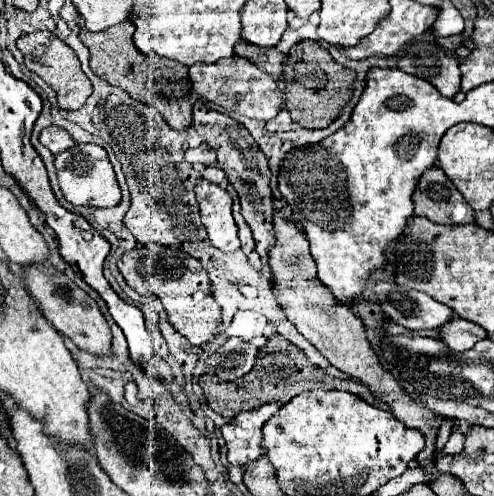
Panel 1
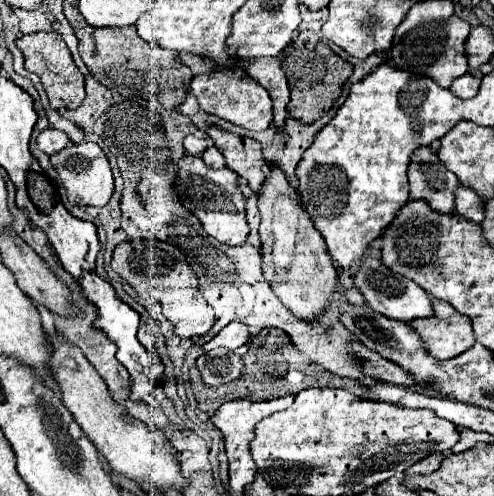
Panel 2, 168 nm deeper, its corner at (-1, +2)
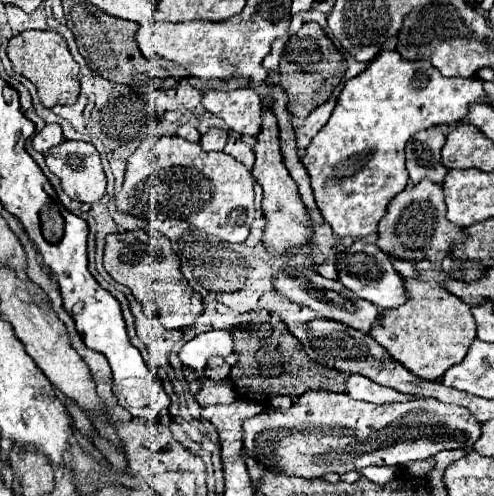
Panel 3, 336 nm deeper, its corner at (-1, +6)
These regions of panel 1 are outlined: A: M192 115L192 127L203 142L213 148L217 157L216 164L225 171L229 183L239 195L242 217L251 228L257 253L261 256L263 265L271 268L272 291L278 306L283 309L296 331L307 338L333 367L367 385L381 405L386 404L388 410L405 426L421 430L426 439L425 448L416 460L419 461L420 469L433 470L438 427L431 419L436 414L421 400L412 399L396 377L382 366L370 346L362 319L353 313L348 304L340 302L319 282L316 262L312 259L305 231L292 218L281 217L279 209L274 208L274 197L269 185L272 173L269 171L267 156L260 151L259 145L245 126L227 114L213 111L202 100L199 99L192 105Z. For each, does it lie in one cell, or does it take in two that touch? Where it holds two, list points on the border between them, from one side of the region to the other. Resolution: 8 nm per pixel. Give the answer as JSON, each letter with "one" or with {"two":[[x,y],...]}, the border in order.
{"A":{"two":[[274,208],[271,217],[274,243],[267,251],[268,264]]}}

